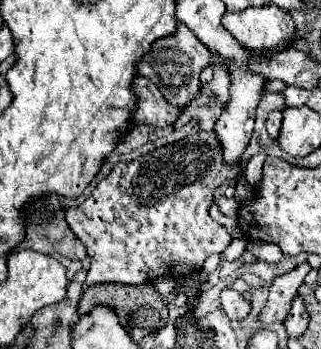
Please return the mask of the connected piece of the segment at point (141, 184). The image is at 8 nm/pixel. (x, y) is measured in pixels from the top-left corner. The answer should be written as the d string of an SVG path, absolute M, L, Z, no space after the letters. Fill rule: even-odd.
M198 131L198 133L194 133L194 135L188 135L186 139L182 139L182 141L178 141L178 143L160 147L160 149L156 149L156 151L152 151L152 153L148 153L148 155L142 155L142 157L130 161L130 163L126 163L126 161L116 163L114 169L112 169L102 181L98 181L98 185L94 187L92 195L90 195L82 205L70 207L70 209L66 211L66 221L68 221L70 229L72 229L72 233L84 243L84 247L86 247L86 251L88 251L88 257L90 257L90 261L92 261L92 263L90 263L90 269L88 269L86 285L98 285L98 283L142 285L142 283L154 281L154 279L160 277L160 275L164 275L164 277L178 277L178 275L192 275L192 273L200 271L200 267L202 267L202 263L206 261L206 257L210 257L212 253L222 253L222 251L228 247L228 243L232 241L230 235L228 235L228 231L224 229L224 225L216 223L216 221L210 217L208 209L210 209L210 205L214 203L214 191L216 191L216 187L220 187L226 179L236 177L238 173L240 173L240 165L234 165L234 169L230 169L230 165L226 165L226 163L222 161L222 149L218 149L218 139L214 137L214 133L206 133L206 131Z

